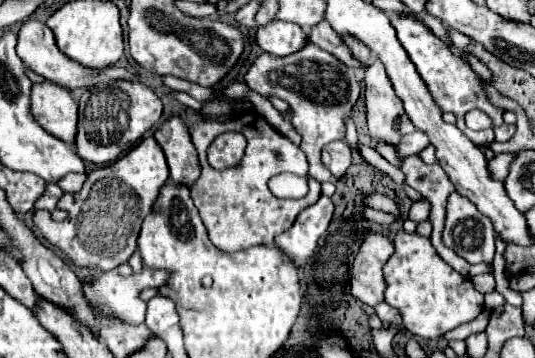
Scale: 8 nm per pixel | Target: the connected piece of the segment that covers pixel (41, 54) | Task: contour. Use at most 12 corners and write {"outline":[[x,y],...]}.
{"outline":[[26,20],[16,54],[36,74],[70,90],[136,80],[118,66],[86,72],[58,52],[52,30]]}

